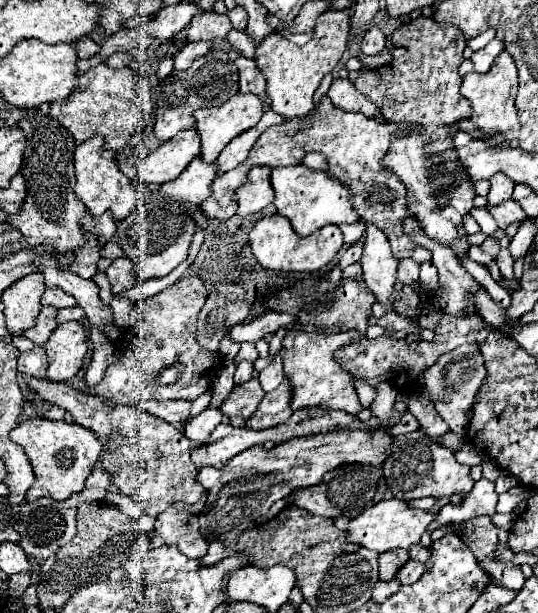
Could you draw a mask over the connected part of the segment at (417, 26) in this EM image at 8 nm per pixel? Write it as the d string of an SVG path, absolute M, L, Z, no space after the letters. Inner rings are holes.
M419 16L411 24L399 26L393 32L391 42L407 48L405 56L395 58L381 68L361 72L359 78L355 80L355 86L379 106L385 122L413 122L413 124L421 126L423 132L415 132L415 134L405 132L401 136L393 136L389 152L383 158L383 164L393 174L397 174L397 178L407 186L407 208L411 214L415 214L421 220L421 224L425 226L425 232L431 238L441 238L441 244L449 246L455 254L467 252L469 242L463 238L465 230L463 230L461 220L473 208L471 202L475 198L475 188L471 184L469 174L465 174L465 168L463 168L465 164L459 160L457 152L453 150L455 144L451 140L451 136L455 132L459 132L459 122L469 120L473 114L473 108L469 106L469 102L465 102L465 98L459 94L461 76L459 76L457 68L463 62L465 36L453 24L437 24L433 18Z

